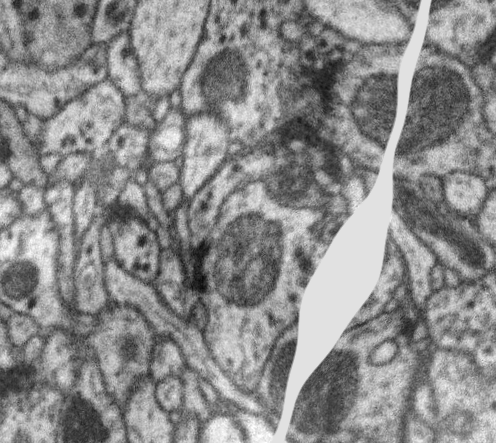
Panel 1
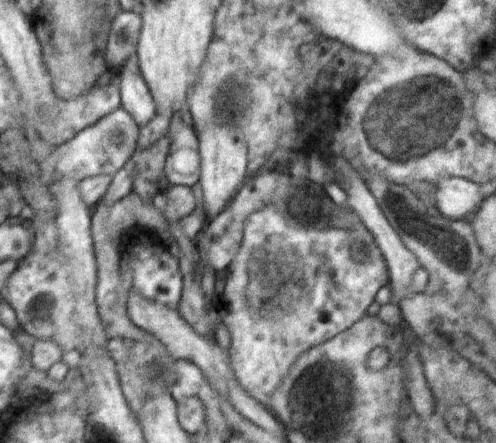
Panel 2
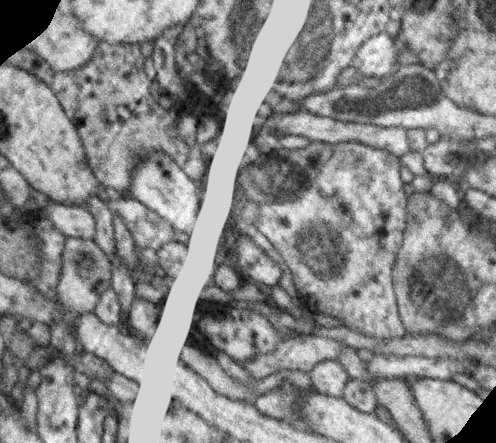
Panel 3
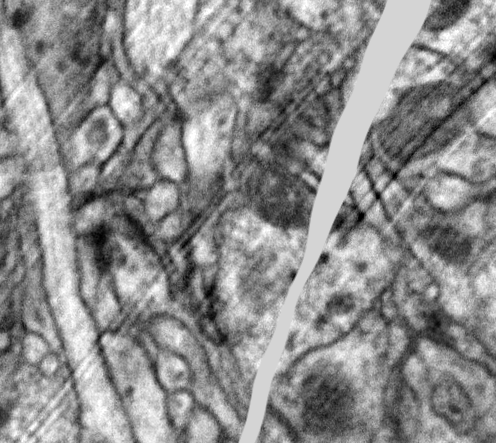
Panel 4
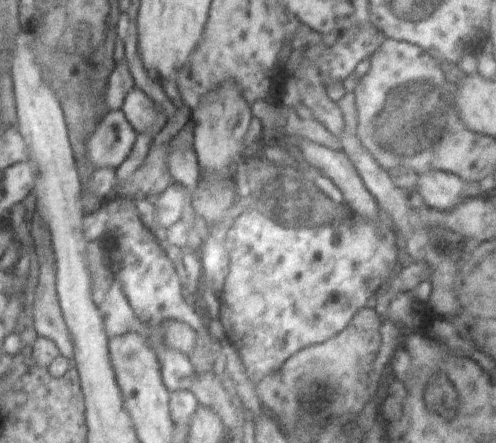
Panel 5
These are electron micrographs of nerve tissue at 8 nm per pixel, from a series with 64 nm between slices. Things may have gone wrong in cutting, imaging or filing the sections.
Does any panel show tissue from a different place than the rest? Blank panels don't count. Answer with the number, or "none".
none

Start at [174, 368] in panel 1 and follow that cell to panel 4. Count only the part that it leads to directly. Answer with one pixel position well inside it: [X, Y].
[172, 372]

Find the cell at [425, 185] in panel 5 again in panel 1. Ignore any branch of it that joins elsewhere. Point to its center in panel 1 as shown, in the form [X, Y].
[463, 193]

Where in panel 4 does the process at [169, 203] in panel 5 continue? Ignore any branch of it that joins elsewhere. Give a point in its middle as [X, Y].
[162, 200]

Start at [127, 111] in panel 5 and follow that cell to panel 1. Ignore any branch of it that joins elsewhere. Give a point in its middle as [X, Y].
[123, 68]

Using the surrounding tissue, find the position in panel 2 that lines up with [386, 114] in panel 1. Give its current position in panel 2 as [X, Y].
[391, 126]

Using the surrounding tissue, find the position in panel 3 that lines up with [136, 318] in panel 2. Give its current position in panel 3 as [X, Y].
[257, 373]

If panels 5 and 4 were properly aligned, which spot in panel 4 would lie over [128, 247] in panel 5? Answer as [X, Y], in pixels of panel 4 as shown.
[114, 242]

